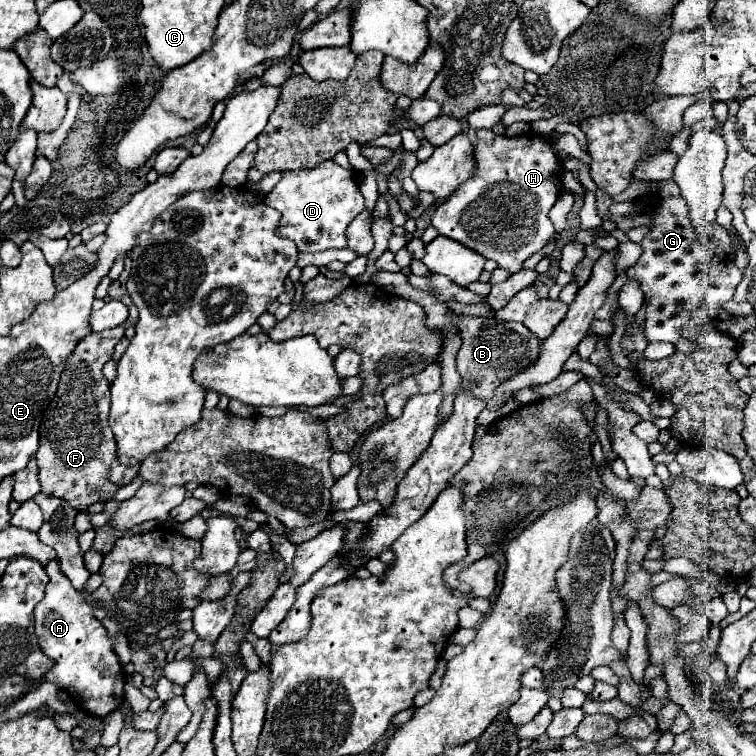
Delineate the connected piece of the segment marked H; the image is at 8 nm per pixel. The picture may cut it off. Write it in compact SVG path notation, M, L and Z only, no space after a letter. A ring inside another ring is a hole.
M527 134L519 138L507 138L507 136L495 136L491 142L477 140L475 142L475 160L477 170L471 180L467 180L455 194L451 194L445 202L441 202L435 208L435 214L431 218L431 226L435 230L471 250L477 254L491 258L499 264L499 268L505 268L509 272L519 272L521 264L545 248L549 240L555 238L555 226L547 218L547 212L553 208L553 204L559 198L559 182L561 182L561 160L551 150L551 146L543 140L539 134ZM485 208L495 208L493 214L485 220Z

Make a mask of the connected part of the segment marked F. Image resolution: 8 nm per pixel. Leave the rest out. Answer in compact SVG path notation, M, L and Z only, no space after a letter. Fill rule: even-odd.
M131 260L125 262L125 270L115 282L111 282L107 290L107 296L111 300L119 300L128 306L127 321L121 326L103 332L91 332L89 336L85 336L85 340L81 340L75 346L71 358L65 364L57 394L47 406L39 426L41 446L35 454L35 460L39 466L37 476L39 476L41 492L47 496L67 500L79 512L87 510L95 502L111 500L111 496L119 490L117 484L109 482L109 466L117 458L117 452L115 452L115 438L113 438L115 434L111 432L107 422L109 382L103 376L101 368L107 360L111 360L113 348L123 338L126 327L134 326L138 320L139 312L125 290L129 268L131 268Z

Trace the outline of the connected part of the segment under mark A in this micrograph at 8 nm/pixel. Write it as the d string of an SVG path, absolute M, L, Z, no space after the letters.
M59 560L47 562L45 572L49 584L45 586L45 598L35 606L35 634L41 650L57 662L55 668L47 672L45 680L55 682L61 690L69 692L77 708L103 718L123 704L123 666L113 652L113 644L107 638L103 624L93 616L93 606L59 570Z

